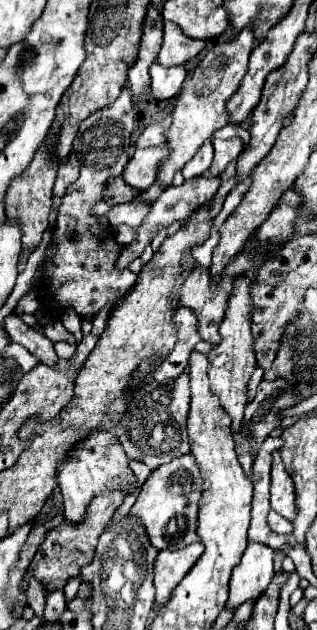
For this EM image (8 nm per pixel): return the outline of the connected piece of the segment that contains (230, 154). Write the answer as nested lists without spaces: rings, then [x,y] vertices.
[[[235,137],[235,139],[213,139],[213,147],[215,147],[215,159],[213,159],[209,169],[217,169],[217,175],[221,175],[225,165],[229,161],[237,159],[239,153],[243,151],[243,141],[239,137]]]

